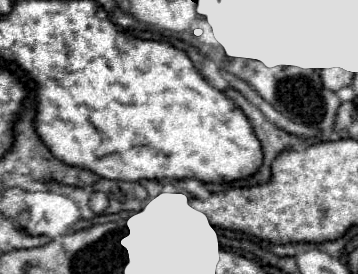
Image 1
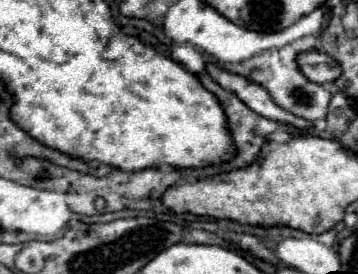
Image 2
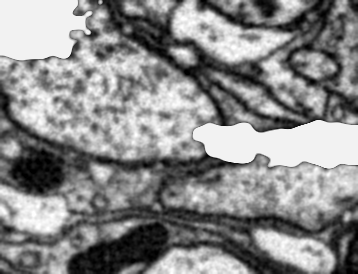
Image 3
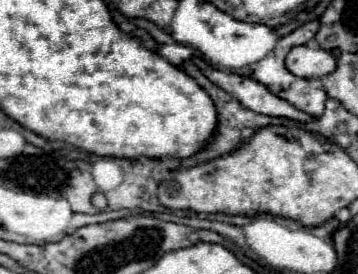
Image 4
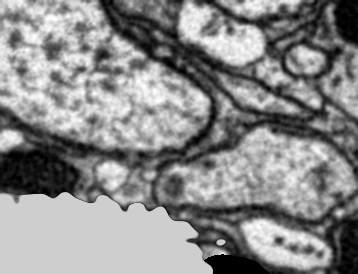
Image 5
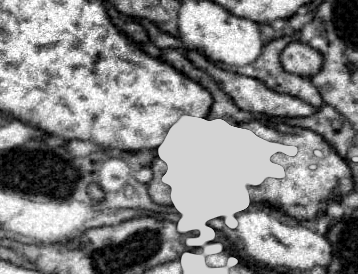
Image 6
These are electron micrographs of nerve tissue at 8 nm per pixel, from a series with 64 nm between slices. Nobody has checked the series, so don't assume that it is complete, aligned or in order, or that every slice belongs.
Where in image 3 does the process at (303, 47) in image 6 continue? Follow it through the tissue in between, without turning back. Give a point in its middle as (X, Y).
(316, 66)

